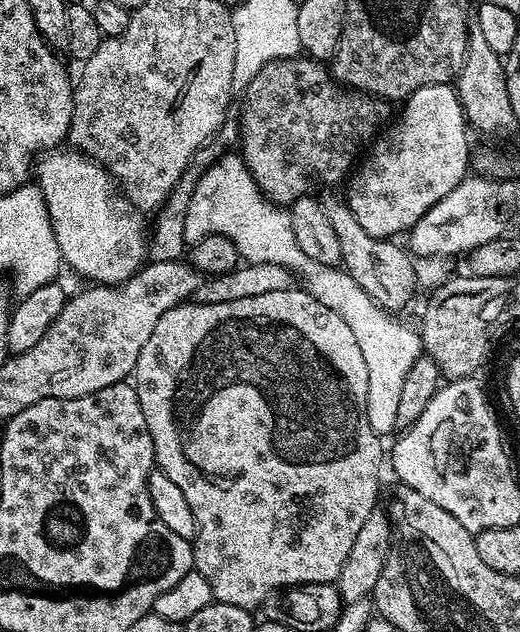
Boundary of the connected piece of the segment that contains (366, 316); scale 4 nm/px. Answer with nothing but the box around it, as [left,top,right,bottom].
[186,152,423,436]

